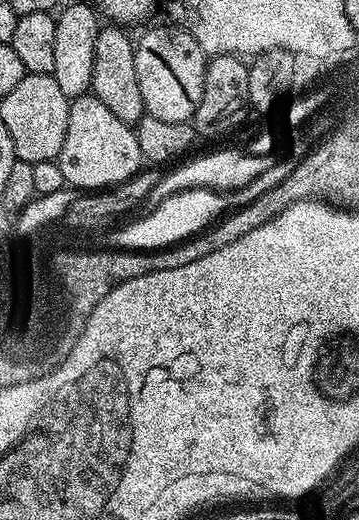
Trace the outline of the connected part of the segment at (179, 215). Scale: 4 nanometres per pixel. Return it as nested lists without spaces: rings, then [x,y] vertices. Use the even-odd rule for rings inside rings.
[[[189,187],[169,197],[168,202],[153,214],[152,219],[143,219],[128,227],[119,226],[116,231],[107,232],[106,239],[110,246],[116,247],[112,249],[125,251],[152,251],[155,247],[170,247],[215,223],[233,206],[232,199],[231,194],[210,187]]]

